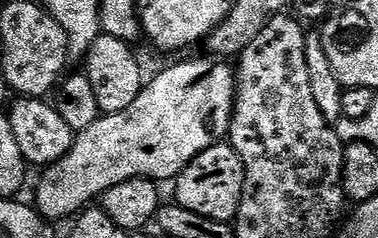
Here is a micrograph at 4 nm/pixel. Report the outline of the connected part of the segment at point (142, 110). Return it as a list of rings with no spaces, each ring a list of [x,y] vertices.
[[[213,58],[204,59],[205,60],[185,60],[182,64],[173,64],[170,68],[163,69],[150,84],[148,81],[148,83],[142,87],[139,98],[135,98],[135,102],[131,102],[131,106],[127,106],[127,110],[123,110],[119,114],[102,114],[98,120],[91,122],[91,126],[87,126],[87,130],[76,133],[69,153],[63,157],[58,164],[48,165],[48,167],[44,169],[45,177],[37,184],[37,201],[35,201],[37,211],[50,222],[65,220],[68,216],[70,216],[70,218],[76,217],[78,214],[86,211],[103,193],[107,190],[111,190],[111,186],[119,186],[119,182],[127,182],[128,180],[147,179],[154,182],[162,182],[161,180],[172,181],[203,150],[207,150],[212,144],[222,143],[222,141],[228,137],[229,127],[233,121],[233,106],[237,103],[237,73],[232,63],[218,62]]]

